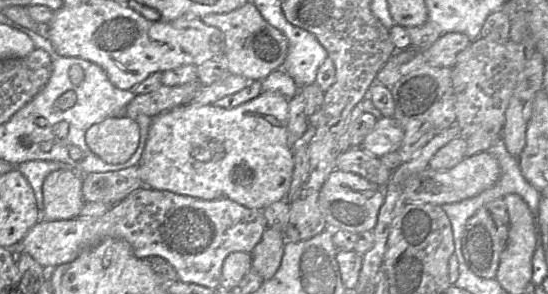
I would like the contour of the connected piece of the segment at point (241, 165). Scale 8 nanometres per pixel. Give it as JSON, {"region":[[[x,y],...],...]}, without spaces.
{"region":[[[276,92],[260,95],[235,108],[225,109],[214,104],[182,105],[152,118],[141,159],[137,164],[145,187],[202,200],[226,197],[246,208],[264,210],[286,198],[293,177],[293,149],[288,144],[287,124],[289,100]]]}

